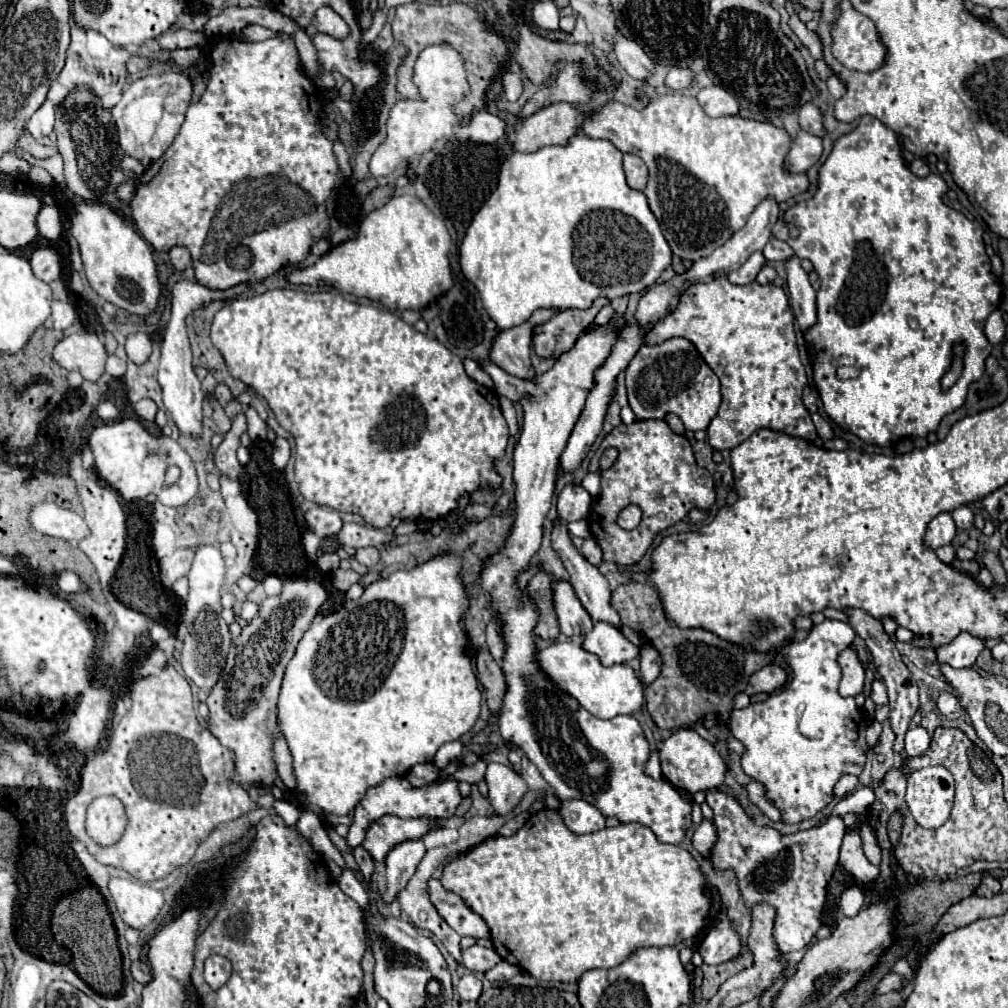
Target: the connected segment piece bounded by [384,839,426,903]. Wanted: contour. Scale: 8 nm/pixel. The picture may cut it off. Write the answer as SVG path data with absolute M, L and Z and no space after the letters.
M408 839L398 843L386 857L386 877L388 877L388 889L384 893L384 901L394 901L396 893L406 887L410 877L416 871L416 865L424 857L426 847L422 839Z

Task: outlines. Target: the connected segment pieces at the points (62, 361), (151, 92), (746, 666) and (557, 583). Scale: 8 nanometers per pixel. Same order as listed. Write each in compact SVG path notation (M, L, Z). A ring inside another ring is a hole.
M72 333L60 339L52 351L54 363L66 371L78 371L88 381L98 381L104 373L106 351L96 333Z
M173 70L164 72L164 75L142 75L132 78L130 87L123 92L121 101L112 109L112 117L118 127L118 143L126 151L126 155L140 159L144 165L157 161L172 145L174 137L180 131L184 111L188 109L190 93L192 93L190 79ZM170 87L176 87L176 91L170 93Z
M626 583L626 585L620 585L620 587L612 593L612 607L618 611L618 615L620 615L620 619L622 619L622 625L626 625L626 627L630 627L630 629L638 631L638 633L642 635L642 639L644 639L648 645L652 645L652 647L660 653L660 657L662 657L662 671L660 671L658 679L646 687L646 693L644 693L644 697L646 697L646 709L648 709L648 713L650 713L652 721L654 721L660 729L680 729L680 727L688 727L690 723L702 721L702 719L706 717L706 713L720 713L720 715L722 715L722 723L728 723L728 715L730 715L730 709L732 709L734 695L736 695L736 693L742 693L742 691L746 689L748 677L750 677L754 671L758 671L758 669L762 669L764 665L768 665L768 663L772 661L774 653L778 651L778 649L774 649L774 651L770 651L768 655L760 655L760 653L746 653L746 651L744 651L744 649L740 649L738 645L726 643L726 641L718 639L714 633L710 633L710 631L704 631L704 629L678 629L676 625L672 625L672 623L668 623L668 621L666 621L666 615L664 615L664 609L662 609L662 605L660 605L660 599L658 599L656 591L654 591L652 587L648 587L646 583Z
M554 579L552 581L552 595L554 595L554 609L556 617L560 623L560 629L564 635L572 637L578 635L582 629L588 633L592 629L592 619L578 601L572 585L564 579Z

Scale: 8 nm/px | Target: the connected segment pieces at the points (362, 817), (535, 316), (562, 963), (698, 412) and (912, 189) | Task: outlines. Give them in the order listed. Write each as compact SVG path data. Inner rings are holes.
M404 777L384 779L380 785L368 789L368 793L360 801L360 805L356 805L356 809L354 809L354 821L350 825L350 833L346 837L346 843L350 847L358 847L364 841L368 825L372 821L380 819L386 813L402 817L402 819L408 819L408 817L412 817L412 819L418 819L418 817L446 819L446 817L454 815L454 811L460 805L460 801L462 801L462 795L458 791L458 781L454 777L438 777L436 781L428 783L422 789L414 789L412 785L408 785L408 781Z
M541 308L536 310L524 325L498 331L498 335L492 341L490 359L514 377L534 377L534 369L530 365L532 329L535 324L548 321L557 313L553 308Z
M542 809L538 813L534 813L530 817L530 821L524 823L524 827L520 827L512 837L502 837L502 835L494 835L488 837L486 841L482 841L480 845L468 849L466 853L458 855L454 861L450 861L444 867L442 873L442 885L444 889L460 895L464 899L464 903L484 919L484 923L490 929L490 937L492 937L492 945L496 949L496 953L512 963L518 965L520 969L528 971L532 977L542 979L542 981L562 981L562 983L576 983L580 979L580 975L588 969L596 969L596 967L616 967L622 961L626 961L636 949L640 947L664 947L664 945L678 945L680 941L692 939L694 935L698 935L698 931L704 929L706 925L706 915L710 909L710 899L704 893L704 875L698 869L696 859L682 847L678 845L668 845L656 839L656 835L652 833L652 829L648 829L646 825L640 823L620 823L616 827L604 827L602 831L596 833L586 833L586 835L578 835L572 833L558 811L554 809Z
M682 337L668 339L656 347L642 343L626 367L626 389L636 419L664 419L666 413L676 413L690 431L706 429L720 407L718 377L696 347Z
M860 117L856 129L852 129L850 133L842 135L836 139L832 153L828 155L828 159L822 163L820 171L818 171L818 189L816 193L808 199L802 201L794 207L790 207L782 219L778 219L778 223L772 229L772 235L776 239L786 241L794 253L800 259L810 259L814 265L814 271L820 275L820 289L816 293L816 309L818 309L818 319L816 323L806 329L804 333L804 341L808 345L808 355L812 361L812 375L814 375L814 383L816 389L820 393L820 399L824 403L824 411L828 413L828 417L842 429L848 429L850 433L858 435L862 441L878 445L878 447L890 447L892 443L900 441L902 437L926 437L928 433L934 433L942 421L944 415L956 411L966 397L966 389L972 381L980 379L980 375L984 373L984 361L992 351L992 345L988 343L988 339L984 337L984 323L986 317L1000 305L1000 295L1004 285L1000 283L1000 279L994 275L990 259L984 251L984 241L982 241L982 227L976 221L966 219L960 211L954 211L950 207L946 207L942 203L942 195L948 191L948 185L944 183L944 179L940 175L928 175L928 177L916 177L904 163L902 159L902 149L898 143L896 133L892 133L892 129L888 129L886 125L882 125L876 117ZM788 225L794 225L798 229L798 237L788 237ZM910 319L916 319L916 325L910 323ZM962 341L966 345L966 355L964 355L964 371L962 377L950 387L950 389L942 389L940 379L946 373L950 361L952 361L952 345ZM838 365L856 365L860 367L860 377L858 379L848 379L848 381L840 381L836 377L836 367Z

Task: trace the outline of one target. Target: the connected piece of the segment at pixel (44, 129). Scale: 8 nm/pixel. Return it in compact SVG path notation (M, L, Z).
M46 99L44 105L40 105L40 109L36 109L36 113L28 119L26 129L36 139L52 133L52 129L54 129L54 105L50 99Z

